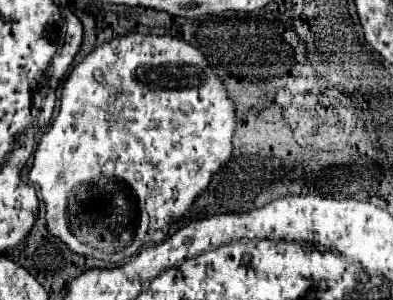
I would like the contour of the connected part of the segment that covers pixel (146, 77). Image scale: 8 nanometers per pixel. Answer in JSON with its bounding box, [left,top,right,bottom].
[28,32,236,264]

